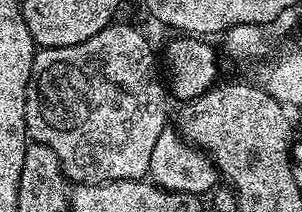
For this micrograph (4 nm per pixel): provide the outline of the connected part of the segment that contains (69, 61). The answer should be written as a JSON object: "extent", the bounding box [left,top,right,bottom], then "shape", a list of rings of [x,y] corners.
{"extent":[24,22,170,185],"shape":[[[120,22],[108,24],[94,37],[90,37],[78,45],[46,47],[37,50],[34,57],[34,65],[28,82],[28,92],[26,93],[26,113],[24,114],[24,120],[28,126],[28,138],[31,142],[41,143],[54,149],[54,157],[58,157],[65,176],[76,185],[81,183],[113,183],[123,179],[144,179],[150,169],[150,153],[154,153],[154,144],[158,142],[158,137],[162,137],[162,133],[169,126],[168,101],[170,102],[170,99],[166,94],[161,72],[159,70],[156,72],[156,55],[152,52],[152,47],[142,32]]]}

